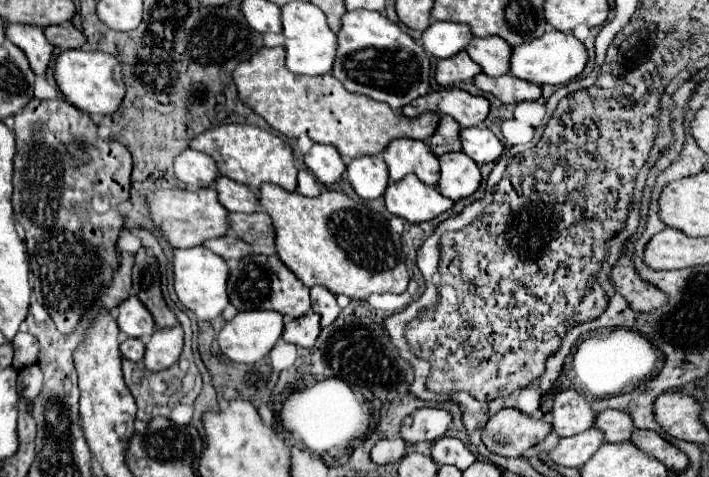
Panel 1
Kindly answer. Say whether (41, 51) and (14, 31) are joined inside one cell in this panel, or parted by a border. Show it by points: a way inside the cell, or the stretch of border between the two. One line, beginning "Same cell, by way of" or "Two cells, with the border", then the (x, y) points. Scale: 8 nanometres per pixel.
Same cell, by way of (28, 42)

